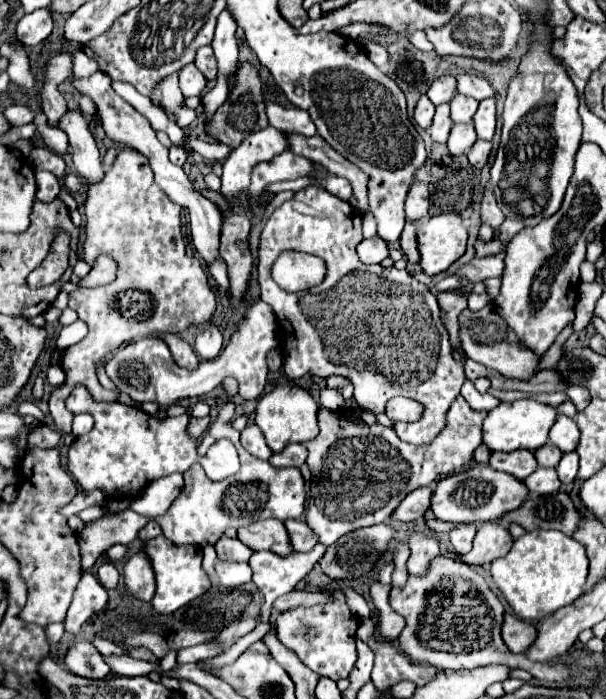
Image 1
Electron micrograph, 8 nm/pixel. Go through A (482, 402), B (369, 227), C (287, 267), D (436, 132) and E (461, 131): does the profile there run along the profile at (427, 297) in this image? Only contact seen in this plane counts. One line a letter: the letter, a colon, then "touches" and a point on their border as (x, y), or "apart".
A: touches (461, 386)
B: touches (361, 227)
C: touches (299, 251)
D: apart
E: apart

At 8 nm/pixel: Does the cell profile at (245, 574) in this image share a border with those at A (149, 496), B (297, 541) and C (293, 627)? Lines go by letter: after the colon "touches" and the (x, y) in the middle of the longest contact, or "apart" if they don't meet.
A: apart
B: apart
C: apart

